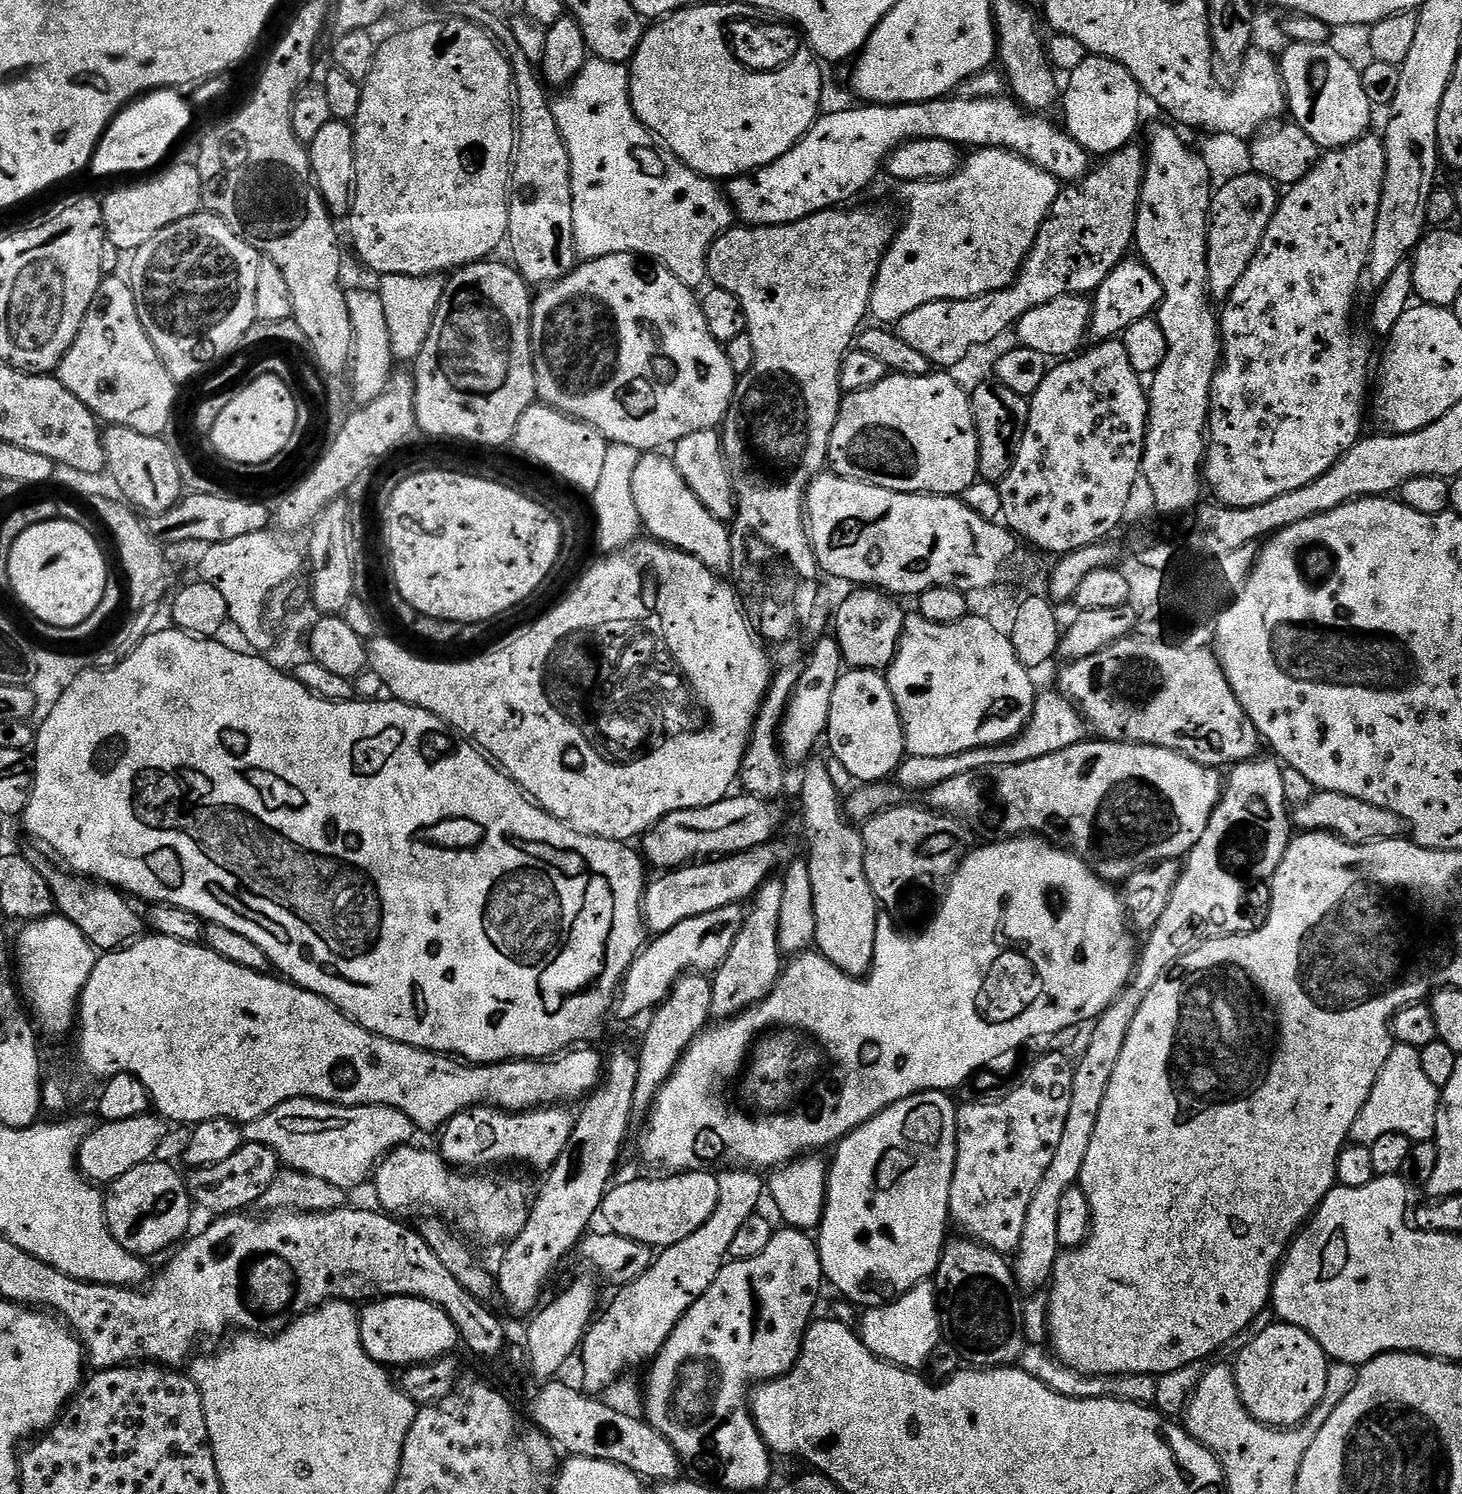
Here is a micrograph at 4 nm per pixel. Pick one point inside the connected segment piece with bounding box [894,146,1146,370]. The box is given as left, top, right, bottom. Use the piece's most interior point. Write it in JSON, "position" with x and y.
{"position":[1092,224]}

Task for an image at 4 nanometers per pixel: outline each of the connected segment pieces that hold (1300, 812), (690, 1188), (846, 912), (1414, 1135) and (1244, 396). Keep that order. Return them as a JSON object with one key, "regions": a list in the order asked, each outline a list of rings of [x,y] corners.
{"regions":[[[[1313,791],[1306,802],[1295,805],[1290,816],[1291,823],[1300,832],[1330,832],[1339,836],[1347,844],[1372,844],[1376,840],[1399,840],[1405,835],[1404,819],[1394,810],[1382,810],[1382,806],[1374,806],[1370,802],[1362,802],[1362,798],[1350,798],[1346,794]]],[[[701,1170],[665,1175],[665,1180],[628,1180],[609,1187],[600,1204],[607,1231],[647,1244],[653,1250],[663,1250],[690,1238],[714,1214],[718,1206],[718,1175]]],[[[812,758],[803,765],[804,777],[800,780],[800,816],[804,819],[804,836],[808,839],[808,869],[810,870],[810,890],[814,902],[814,918],[816,919],[815,947],[819,955],[824,956],[838,970],[848,976],[867,977],[872,971],[874,962],[874,942],[878,926],[878,901],[874,890],[870,890],[870,882],[866,882],[866,866],[863,860],[863,835],[856,832],[846,819],[842,807],[842,796],[832,781],[832,772],[822,761]]],[[[1393,1043],[1390,1058],[1386,1058],[1386,1066],[1382,1066],[1382,1070],[1378,1070],[1374,1090],[1370,1090],[1370,1098],[1366,1098],[1366,1106],[1362,1106],[1358,1118],[1354,1118],[1354,1126],[1350,1137],[1351,1143],[1367,1146],[1378,1142],[1378,1138],[1382,1138],[1382,1134],[1402,1134],[1413,1142],[1432,1140],[1436,1134],[1440,1094],[1441,1089],[1436,1088],[1434,1082],[1430,1082],[1430,1078],[1426,1078],[1425,1072],[1422,1071],[1420,1049],[1412,1045]]],[[[1369,134],[1362,139],[1348,144],[1344,148],[1333,148],[1325,151],[1308,173],[1296,184],[1287,189],[1288,192],[1279,197],[1274,218],[1270,218],[1270,226],[1266,226],[1266,234],[1250,262],[1246,266],[1246,274],[1242,274],[1238,286],[1223,301],[1224,313],[1219,313],[1220,342],[1222,355],[1216,377],[1212,383],[1212,401],[1208,407],[1208,427],[1206,429],[1206,451],[1202,465],[1202,480],[1212,491],[1217,505],[1226,508],[1249,508],[1270,502],[1282,494],[1290,494],[1290,490],[1298,490],[1302,486],[1310,486],[1314,478],[1322,478],[1330,466],[1334,466],[1362,439],[1364,428],[1364,399],[1370,396],[1370,380],[1368,384],[1368,359],[1372,352],[1368,349],[1368,340],[1360,332],[1352,329],[1352,307],[1356,304],[1356,296],[1360,292],[1360,279],[1364,268],[1368,265],[1370,242],[1374,242],[1374,222],[1378,218],[1378,206],[1382,198],[1382,186],[1386,178],[1386,150],[1384,141],[1379,135]]]]}

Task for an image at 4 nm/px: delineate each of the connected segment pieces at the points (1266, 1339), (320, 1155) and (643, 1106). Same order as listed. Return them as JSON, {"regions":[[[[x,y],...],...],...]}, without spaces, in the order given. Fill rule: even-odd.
{"regions":[[[[1275,1322],[1234,1356],[1236,1389],[1248,1415],[1270,1428],[1295,1428],[1311,1417],[1326,1394],[1330,1361],[1306,1330]]],[[[290,1099],[280,1103],[262,1119],[245,1125],[244,1139],[247,1143],[262,1144],[275,1150],[281,1163],[291,1171],[330,1181],[336,1188],[351,1190],[375,1171],[377,1164],[395,1147],[411,1143],[416,1127],[406,1114],[381,1104],[364,1104],[362,1107],[346,1108],[336,1104],[312,1099]]],[[[689,974],[682,976],[672,987],[664,1003],[651,1013],[652,1021],[644,1032],[644,1045],[638,1048],[638,1086],[632,1095],[632,1114],[644,1118],[651,1113],[652,1104],[662,1086],[673,1079],[684,1053],[709,1027],[712,1016],[712,982],[707,975]]]]}

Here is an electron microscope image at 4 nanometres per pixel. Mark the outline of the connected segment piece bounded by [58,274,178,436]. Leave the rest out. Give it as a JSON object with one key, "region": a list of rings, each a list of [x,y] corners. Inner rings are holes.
{"region":[[[123,275],[104,276],[98,286],[98,294],[94,294],[94,302],[90,302],[90,310],[86,310],[86,318],[82,318],[82,326],[78,330],[78,338],[74,338],[74,346],[62,358],[58,369],[58,378],[78,402],[86,405],[96,415],[96,419],[108,426],[138,430],[138,434],[160,436],[168,428],[172,420],[172,407],[176,404],[177,381],[170,378],[160,355],[154,350],[146,330],[142,326],[142,318],[138,318],[138,306],[134,302],[134,290]]]}

